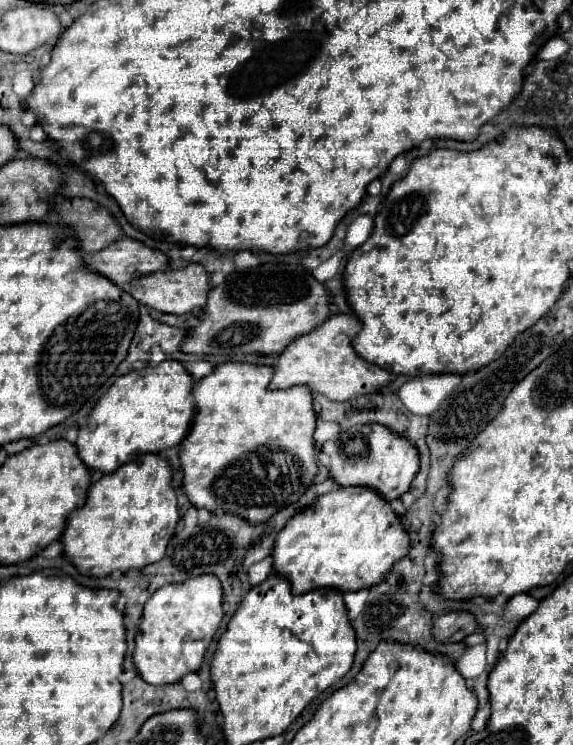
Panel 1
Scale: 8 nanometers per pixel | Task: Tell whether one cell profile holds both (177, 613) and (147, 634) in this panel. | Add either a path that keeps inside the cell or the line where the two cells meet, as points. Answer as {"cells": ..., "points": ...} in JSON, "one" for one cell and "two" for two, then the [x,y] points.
{"cells":"one","points":[[157,621]]}

